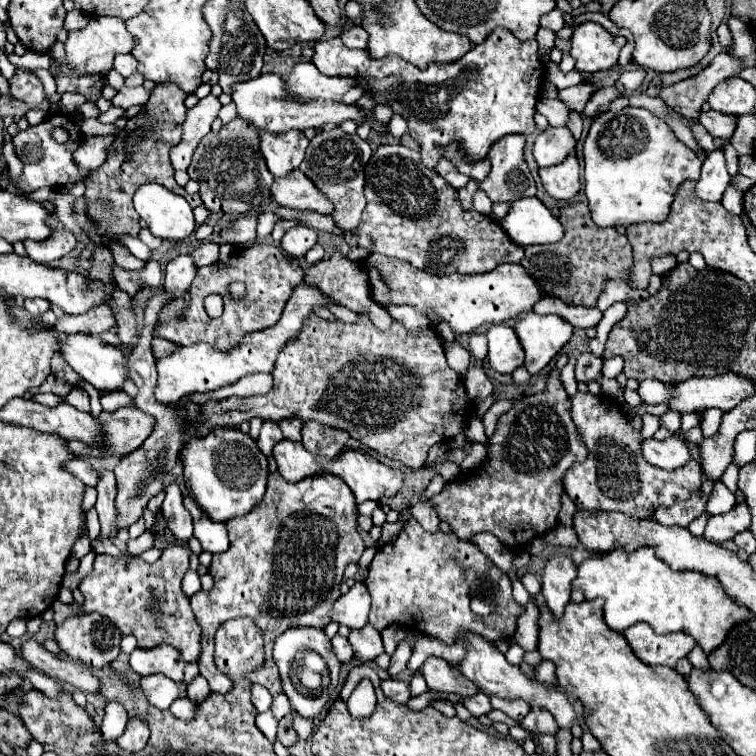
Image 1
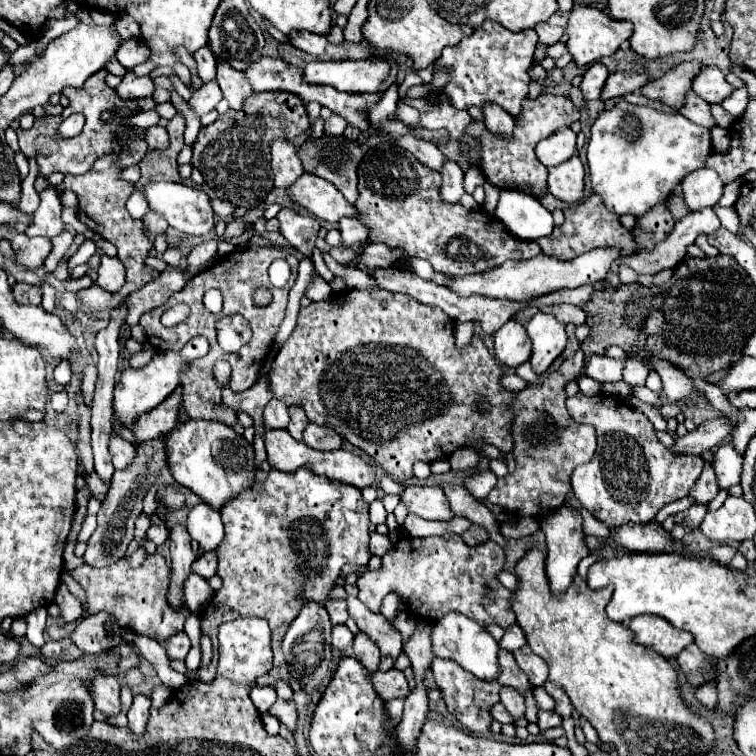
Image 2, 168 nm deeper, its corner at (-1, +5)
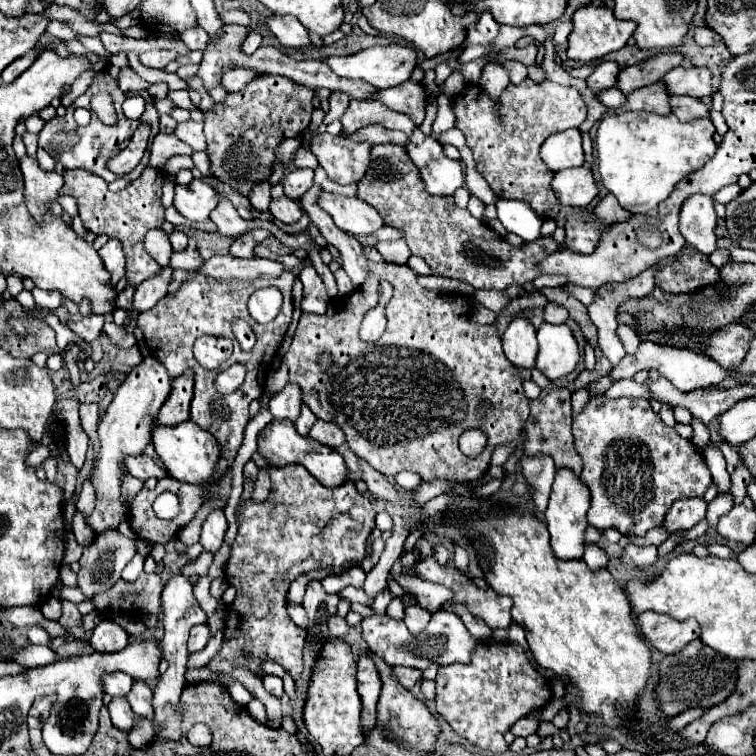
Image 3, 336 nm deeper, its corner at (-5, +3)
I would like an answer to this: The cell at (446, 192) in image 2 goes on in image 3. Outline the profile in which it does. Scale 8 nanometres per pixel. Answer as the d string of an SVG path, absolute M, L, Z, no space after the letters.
M415 128L405 150L411 162L419 168L419 176L429 194L453 196L453 192L463 186L461 164L445 158L443 146L433 136L427 136Z

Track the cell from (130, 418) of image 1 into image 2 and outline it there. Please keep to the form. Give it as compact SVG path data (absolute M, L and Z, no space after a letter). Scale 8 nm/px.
M177 388L165 402L161 402L157 408L141 414L137 422L133 422L133 436L137 442L153 440L161 434L169 434L177 426L181 408L181 388Z

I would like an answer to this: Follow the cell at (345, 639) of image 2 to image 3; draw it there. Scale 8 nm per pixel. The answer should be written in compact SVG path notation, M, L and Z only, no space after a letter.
M331 616L327 626L329 626L329 632L331 632L333 638L343 638L347 634L347 630L349 630L349 624L341 616Z

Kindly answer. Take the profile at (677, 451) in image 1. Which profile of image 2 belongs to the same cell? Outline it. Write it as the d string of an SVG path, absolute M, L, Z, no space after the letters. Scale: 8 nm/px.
M713 418L705 424L697 426L693 432L687 432L685 436L677 438L675 446L671 448L673 454L703 454L705 450L711 450L713 446L727 440L731 434L733 422L727 418Z

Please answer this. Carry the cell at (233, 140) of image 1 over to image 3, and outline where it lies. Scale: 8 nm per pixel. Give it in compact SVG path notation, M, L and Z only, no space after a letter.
M261 74L241 92L229 94L223 102L213 104L211 110L203 112L207 156L211 160L213 174L243 196L249 196L251 188L269 176L275 148L281 140L299 136L309 126L313 112L311 98L313 90L291 78Z

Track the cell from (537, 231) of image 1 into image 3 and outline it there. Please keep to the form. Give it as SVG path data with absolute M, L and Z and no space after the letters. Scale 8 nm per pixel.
M499 200L497 218L507 232L521 236L525 242L533 242L539 238L539 230L543 220L533 212L533 208L521 200Z

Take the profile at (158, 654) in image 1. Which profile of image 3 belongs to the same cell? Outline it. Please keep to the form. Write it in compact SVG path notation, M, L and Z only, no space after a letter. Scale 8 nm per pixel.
M207 624L193 626L189 634L189 654L201 652L207 646L207 640L209 640L209 626Z

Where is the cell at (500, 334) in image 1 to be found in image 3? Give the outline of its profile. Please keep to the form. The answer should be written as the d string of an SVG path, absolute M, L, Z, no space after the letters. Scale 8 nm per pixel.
M517 316L503 334L503 350L507 360L517 368L533 368L537 356L537 338L533 324Z

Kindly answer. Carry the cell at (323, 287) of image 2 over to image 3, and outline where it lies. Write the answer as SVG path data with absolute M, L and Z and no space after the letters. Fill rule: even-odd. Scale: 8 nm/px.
M281 196L279 200L271 200L271 214L283 224L295 224L303 216L303 210L295 200ZM273 204L277 204L277 206L273 206Z

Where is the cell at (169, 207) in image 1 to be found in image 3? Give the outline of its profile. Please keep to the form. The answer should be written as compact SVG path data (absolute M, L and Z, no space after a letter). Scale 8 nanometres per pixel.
M193 178L187 186L175 186L175 208L189 220L205 222L209 220L211 210L217 206L217 192L211 184L201 178Z

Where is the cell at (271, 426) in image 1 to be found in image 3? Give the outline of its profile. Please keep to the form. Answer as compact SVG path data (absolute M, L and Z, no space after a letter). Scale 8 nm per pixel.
M287 382L285 388L277 392L277 396L271 396L269 400L269 410L275 420L295 422L299 416L299 408L301 408L301 388L297 388L297 384L291 382Z

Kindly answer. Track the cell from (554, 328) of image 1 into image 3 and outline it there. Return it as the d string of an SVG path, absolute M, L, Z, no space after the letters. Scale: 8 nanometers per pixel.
M543 322L537 330L539 354L535 368L541 370L549 380L571 374L579 362L579 346L567 324Z

